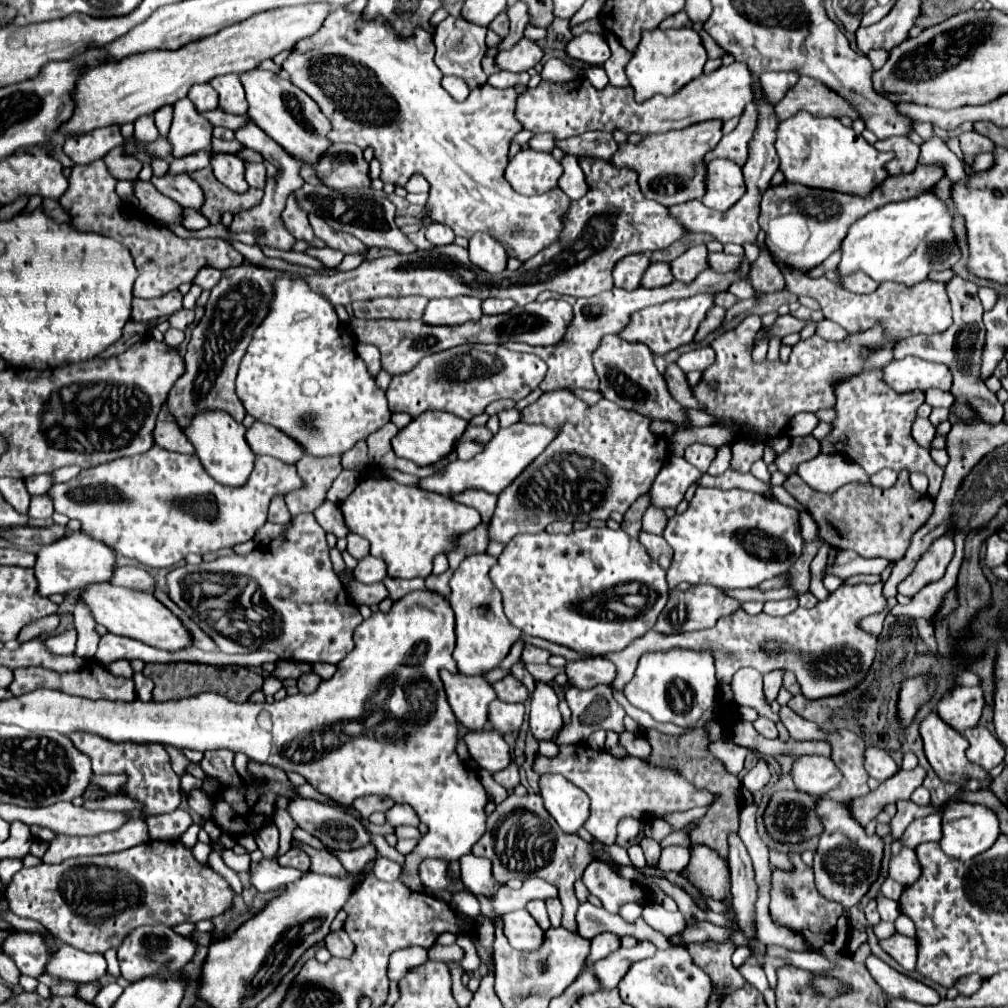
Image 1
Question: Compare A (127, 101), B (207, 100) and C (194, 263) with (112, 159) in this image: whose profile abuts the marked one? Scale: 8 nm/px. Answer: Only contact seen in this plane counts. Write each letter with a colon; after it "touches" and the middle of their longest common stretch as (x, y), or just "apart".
A: apart
B: apart
C: touches (108, 170)

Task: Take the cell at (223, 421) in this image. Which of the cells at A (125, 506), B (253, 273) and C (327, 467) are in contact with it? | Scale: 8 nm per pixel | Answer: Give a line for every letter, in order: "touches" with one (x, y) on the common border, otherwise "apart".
A: touches (220, 482)
B: touches (213, 409)
C: apart

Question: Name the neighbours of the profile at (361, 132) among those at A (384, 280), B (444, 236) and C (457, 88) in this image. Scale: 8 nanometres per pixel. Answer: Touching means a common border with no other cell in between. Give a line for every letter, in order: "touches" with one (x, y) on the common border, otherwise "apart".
A: touches (556, 240)
B: touches (446, 225)
C: touches (450, 94)

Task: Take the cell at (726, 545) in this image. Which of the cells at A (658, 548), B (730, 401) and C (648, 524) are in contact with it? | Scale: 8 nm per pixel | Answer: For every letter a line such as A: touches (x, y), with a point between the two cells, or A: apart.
A: touches (670, 549)
B: apart
C: touches (664, 528)

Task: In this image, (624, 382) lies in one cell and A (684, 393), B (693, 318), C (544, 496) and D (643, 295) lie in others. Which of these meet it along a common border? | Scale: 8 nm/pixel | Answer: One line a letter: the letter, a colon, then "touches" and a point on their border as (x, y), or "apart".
A: touches (670, 394)
B: touches (636, 341)
C: touches (623, 407)
D: touches (591, 358)

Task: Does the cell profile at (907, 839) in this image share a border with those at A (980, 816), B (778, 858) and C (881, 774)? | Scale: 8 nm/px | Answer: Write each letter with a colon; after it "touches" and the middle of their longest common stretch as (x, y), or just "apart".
A: touches (941, 827)
B: apart
C: apart

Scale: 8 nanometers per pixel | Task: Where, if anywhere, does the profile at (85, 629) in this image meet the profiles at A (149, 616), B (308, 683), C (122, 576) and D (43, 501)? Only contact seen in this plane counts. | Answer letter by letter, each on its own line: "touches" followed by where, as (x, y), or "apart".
A: touches (88, 609)
B: apart
C: apart
D: apart

